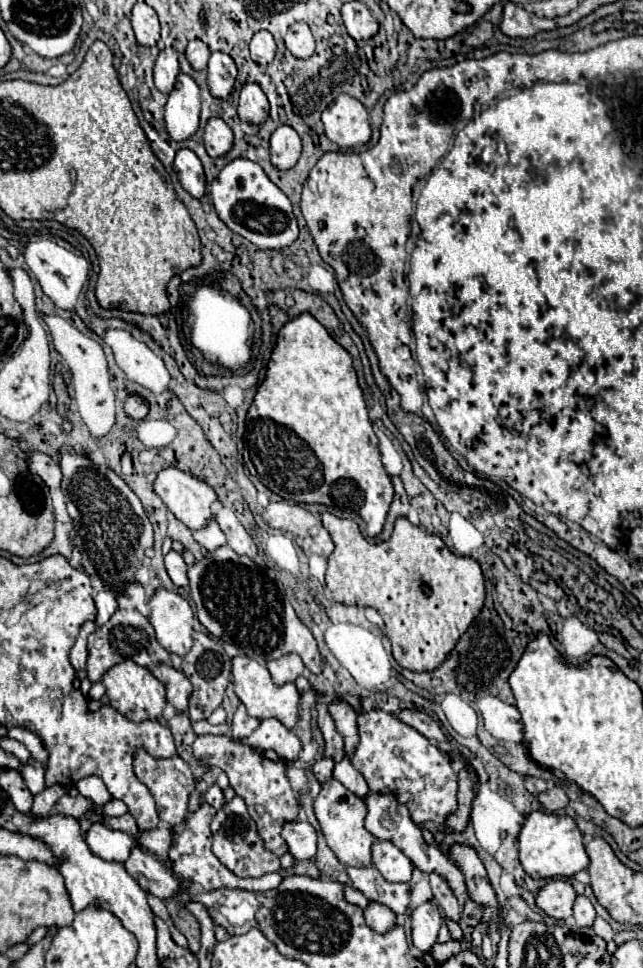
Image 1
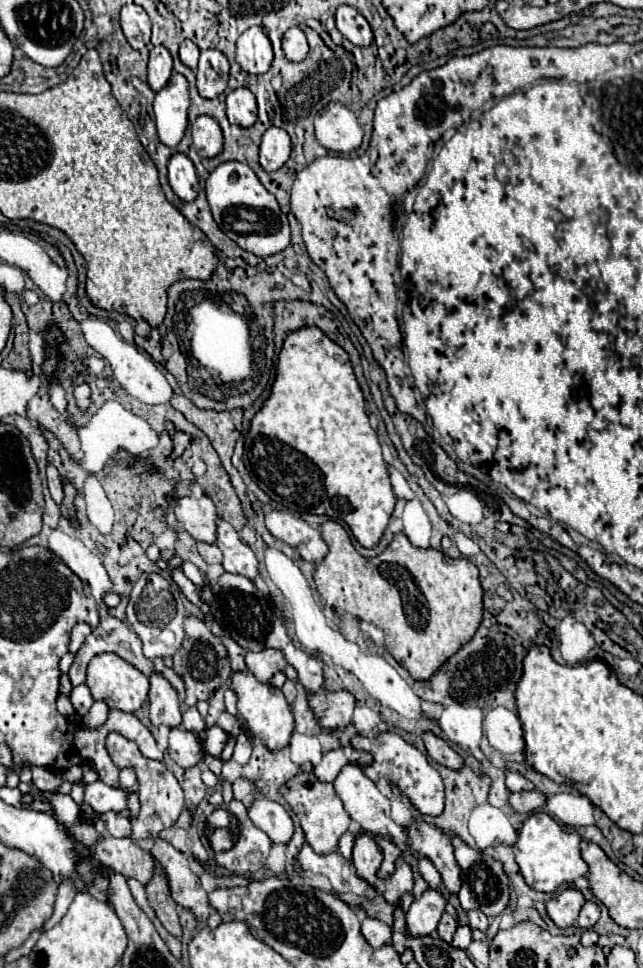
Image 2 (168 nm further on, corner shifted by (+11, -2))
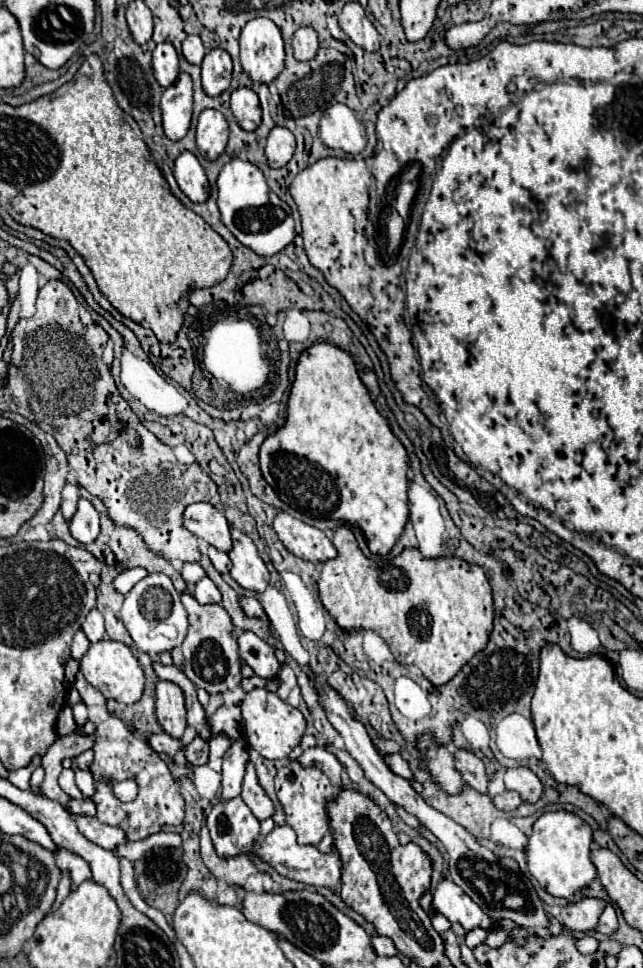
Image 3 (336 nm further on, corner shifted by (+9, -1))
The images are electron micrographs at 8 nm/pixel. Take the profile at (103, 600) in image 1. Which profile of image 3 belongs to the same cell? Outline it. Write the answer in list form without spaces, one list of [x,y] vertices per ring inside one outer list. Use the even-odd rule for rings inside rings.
[[[134,567],[134,569],[128,569],[128,571],[122,571],[116,579],[114,579],[114,587],[116,587],[116,591],[120,591],[120,593],[128,593],[140,579],[144,579],[148,575],[148,571],[146,569],[142,569],[142,567]]]

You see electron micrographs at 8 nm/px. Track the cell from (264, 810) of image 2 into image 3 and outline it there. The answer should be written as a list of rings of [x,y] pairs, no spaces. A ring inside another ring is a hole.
[[[252,761],[246,763],[246,775],[244,775],[244,783],[242,783],[242,793],[240,793],[240,797],[244,799],[244,803],[250,807],[250,811],[252,811],[260,821],[272,817],[272,813],[274,813],[272,801],[270,801],[270,797],[264,793],[264,789],[260,787]]]

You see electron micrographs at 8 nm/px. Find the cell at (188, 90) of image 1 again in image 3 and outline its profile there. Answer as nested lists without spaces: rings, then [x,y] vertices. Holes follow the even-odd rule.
[[[180,73],[172,87],[162,95],[162,119],[164,133],[178,141],[186,135],[192,121],[192,77]]]

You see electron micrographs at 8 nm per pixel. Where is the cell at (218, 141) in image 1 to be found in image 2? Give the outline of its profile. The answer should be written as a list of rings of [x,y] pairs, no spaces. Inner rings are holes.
[[[198,116],[192,124],[194,146],[200,156],[218,156],[222,152],[222,130],[210,116]]]

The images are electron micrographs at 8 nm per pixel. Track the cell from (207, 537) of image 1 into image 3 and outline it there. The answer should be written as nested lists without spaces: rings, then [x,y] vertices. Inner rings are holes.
[[[208,547],[208,557],[212,561],[212,565],[220,571],[220,573],[228,573],[230,571],[230,557],[224,551],[218,551],[214,547]]]

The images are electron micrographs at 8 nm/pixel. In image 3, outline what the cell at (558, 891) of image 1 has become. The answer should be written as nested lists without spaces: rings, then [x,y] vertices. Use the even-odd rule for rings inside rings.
[[[586,897],[578,903],[572,903],[572,905],[566,905],[562,907],[562,923],[576,931],[576,933],[586,933],[586,931],[592,931],[596,925],[598,925],[598,919],[604,911],[606,903],[602,899],[592,899],[592,897]]]

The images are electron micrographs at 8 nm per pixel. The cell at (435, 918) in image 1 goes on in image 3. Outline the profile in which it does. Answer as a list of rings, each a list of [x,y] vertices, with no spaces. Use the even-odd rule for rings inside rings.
[[[444,879],[434,891],[434,907],[450,923],[460,923],[466,931],[482,927],[486,931],[498,927],[498,921],[490,919],[452,879]]]

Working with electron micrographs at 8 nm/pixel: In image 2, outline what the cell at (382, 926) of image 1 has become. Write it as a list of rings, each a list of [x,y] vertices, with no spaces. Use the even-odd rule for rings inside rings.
[[[366,916],[366,918],[362,920],[362,936],[368,940],[368,944],[370,944],[372,948],[380,948],[382,944],[390,942],[390,938],[392,938],[392,928],[390,928],[386,922],[378,920],[378,918]]]

